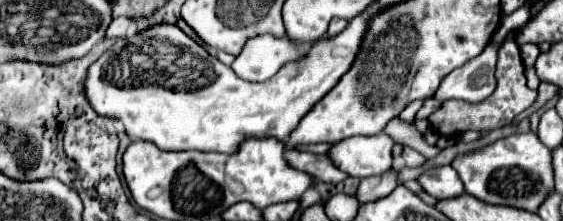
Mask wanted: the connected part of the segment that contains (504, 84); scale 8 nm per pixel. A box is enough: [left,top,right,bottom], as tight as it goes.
[429,31,537,137]

